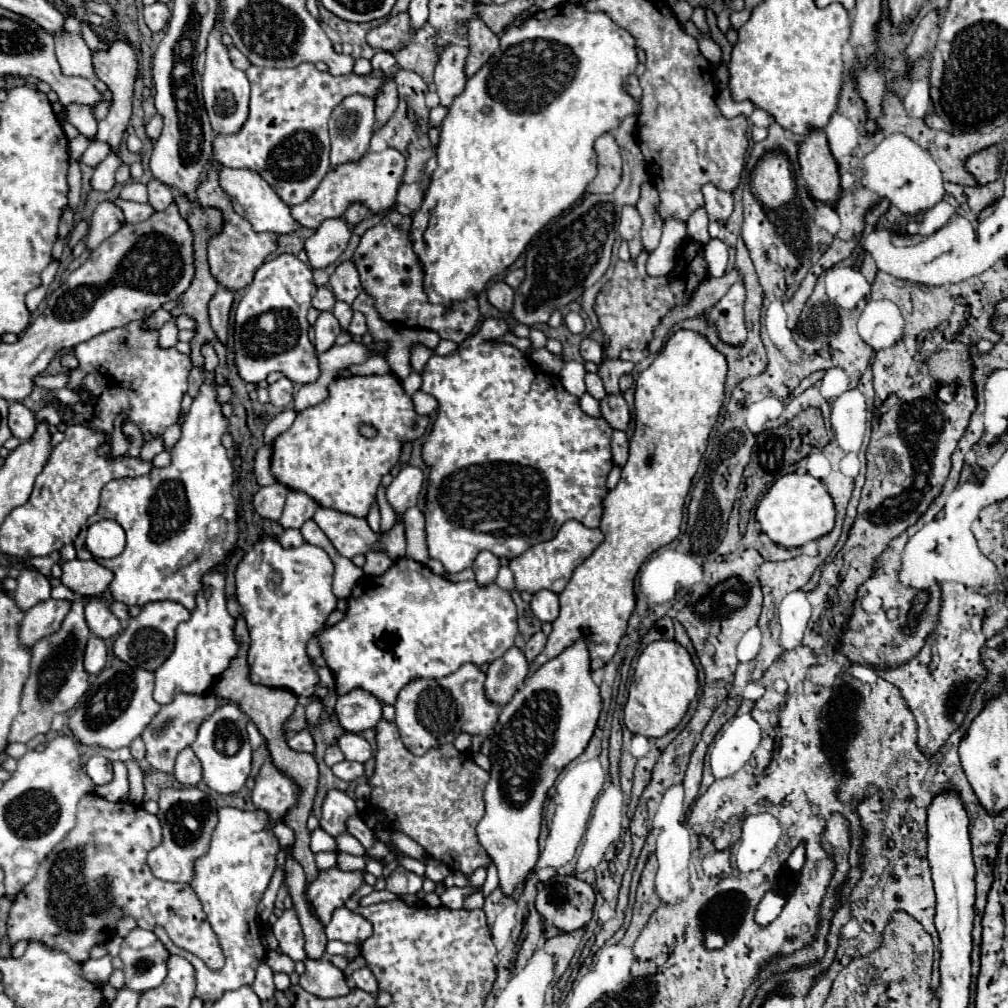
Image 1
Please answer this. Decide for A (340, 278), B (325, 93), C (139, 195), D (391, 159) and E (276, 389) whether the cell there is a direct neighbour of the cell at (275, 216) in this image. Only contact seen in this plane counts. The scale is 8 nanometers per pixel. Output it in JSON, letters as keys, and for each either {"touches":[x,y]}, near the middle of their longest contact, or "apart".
{"A":"apart","B":{"touches":[259,175]},"C":"apart","D":{"touches":[294,218]},"E":"apart"}

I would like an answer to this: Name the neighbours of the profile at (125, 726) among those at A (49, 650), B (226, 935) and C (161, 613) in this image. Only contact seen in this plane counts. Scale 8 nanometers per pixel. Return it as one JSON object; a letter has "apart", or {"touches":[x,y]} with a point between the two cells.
{"A":{"touches":[82,695]},"B":"apart","C":{"touches":[132,666]}}

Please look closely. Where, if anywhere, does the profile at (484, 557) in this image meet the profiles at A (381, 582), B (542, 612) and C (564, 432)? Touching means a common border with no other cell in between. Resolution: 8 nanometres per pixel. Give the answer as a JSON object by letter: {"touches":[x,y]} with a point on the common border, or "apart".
{"A":{"touches":[482,585]},"B":"apart","C":{"touches":[484,550]}}

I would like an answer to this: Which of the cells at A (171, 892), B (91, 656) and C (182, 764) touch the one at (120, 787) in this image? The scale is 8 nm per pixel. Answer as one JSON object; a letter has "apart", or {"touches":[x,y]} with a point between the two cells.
{"A":{"touches":[108,800]},"B":"apart","C":"apart"}

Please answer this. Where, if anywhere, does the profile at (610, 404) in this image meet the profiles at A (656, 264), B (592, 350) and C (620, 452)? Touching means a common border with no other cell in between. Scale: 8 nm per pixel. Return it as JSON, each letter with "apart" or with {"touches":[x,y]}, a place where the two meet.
{"A":"apart","B":"apart","C":{"touches":[619,430]}}

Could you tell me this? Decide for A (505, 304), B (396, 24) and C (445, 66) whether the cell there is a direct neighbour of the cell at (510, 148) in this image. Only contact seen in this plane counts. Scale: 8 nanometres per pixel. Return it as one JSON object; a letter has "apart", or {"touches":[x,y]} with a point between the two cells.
{"A":{"touches":[491,281]},"B":"apart","C":{"touches":[458,95]}}

